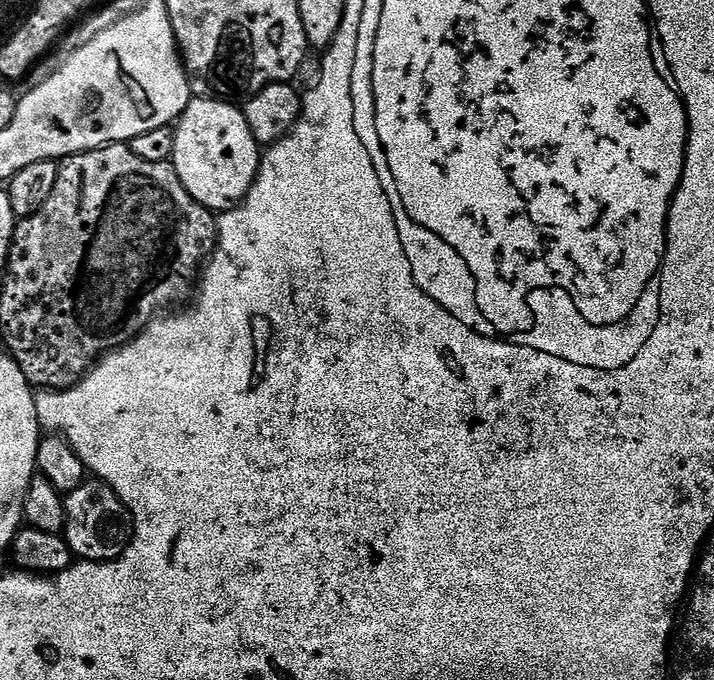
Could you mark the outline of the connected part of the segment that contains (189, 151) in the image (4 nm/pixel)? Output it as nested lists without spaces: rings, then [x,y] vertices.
[[[193,98],[174,128],[176,137],[170,163],[175,166],[178,178],[182,178],[182,186],[190,190],[199,204],[216,214],[235,208],[247,197],[260,169],[261,145],[250,134],[243,111],[232,104],[235,103],[224,98]]]

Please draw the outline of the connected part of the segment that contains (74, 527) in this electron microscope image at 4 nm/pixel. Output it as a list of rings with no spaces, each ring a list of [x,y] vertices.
[[[103,478],[85,479],[84,483],[70,490],[64,496],[64,509],[66,526],[62,535],[77,561],[97,564],[103,560],[117,560],[132,543],[132,515],[122,498],[118,498],[116,491]]]

